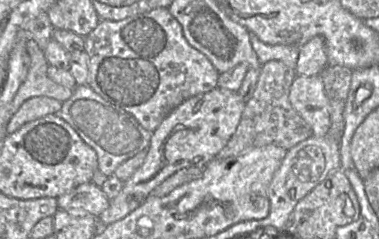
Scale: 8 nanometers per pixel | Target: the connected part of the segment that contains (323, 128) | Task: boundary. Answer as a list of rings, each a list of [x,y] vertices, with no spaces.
[[[297,75],[290,88],[289,101],[309,125],[313,136],[327,136],[330,128],[329,102],[319,76]]]

